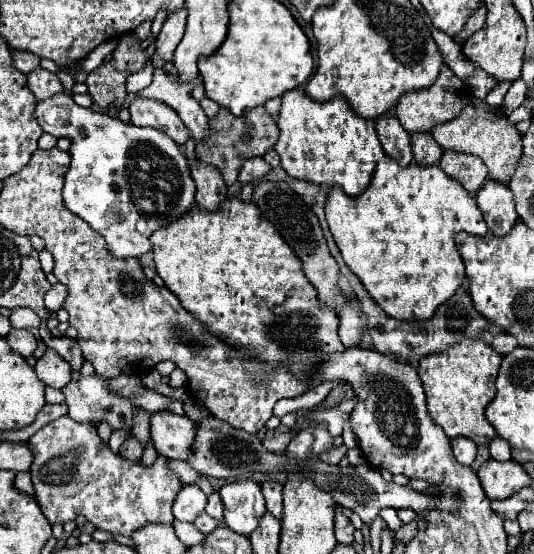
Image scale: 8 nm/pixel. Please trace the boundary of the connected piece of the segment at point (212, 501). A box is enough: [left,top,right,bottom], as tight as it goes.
[205,491,223,521]

